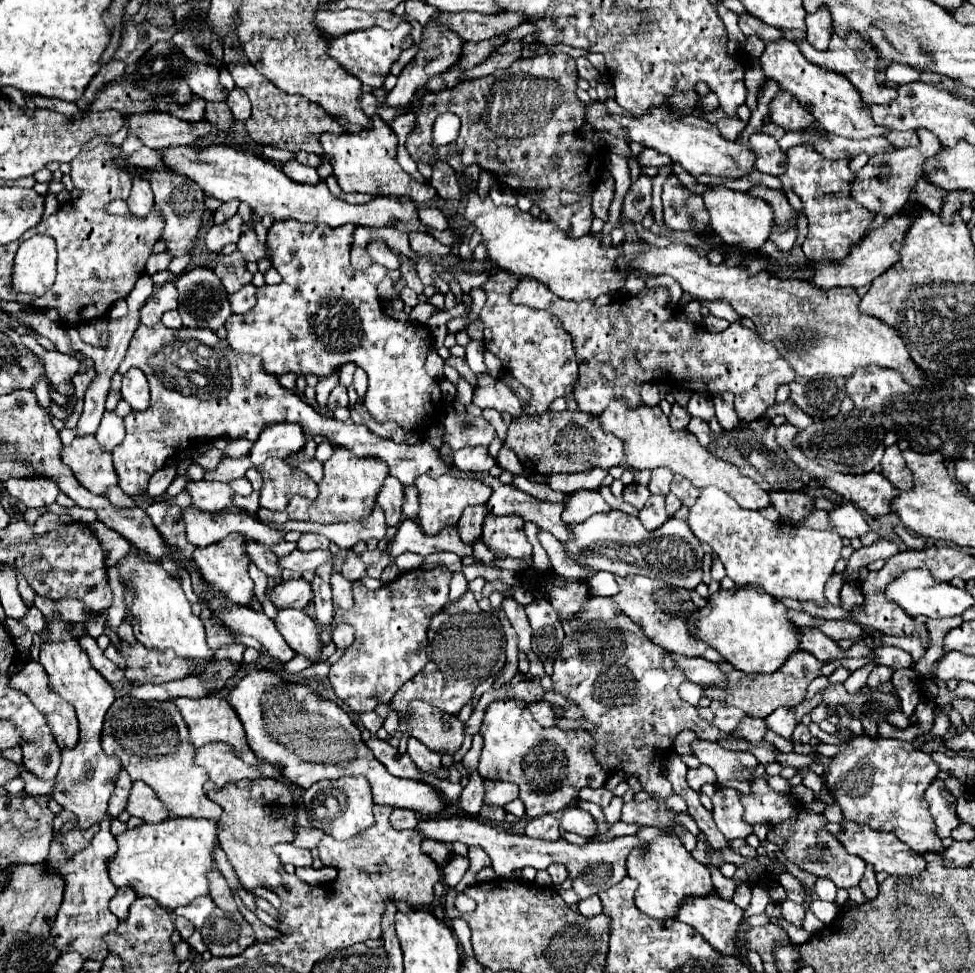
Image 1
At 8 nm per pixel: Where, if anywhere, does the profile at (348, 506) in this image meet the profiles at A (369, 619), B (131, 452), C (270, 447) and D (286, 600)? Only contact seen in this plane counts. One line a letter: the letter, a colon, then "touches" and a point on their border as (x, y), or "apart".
A: apart
B: touches (365, 457)
C: apart
D: apart

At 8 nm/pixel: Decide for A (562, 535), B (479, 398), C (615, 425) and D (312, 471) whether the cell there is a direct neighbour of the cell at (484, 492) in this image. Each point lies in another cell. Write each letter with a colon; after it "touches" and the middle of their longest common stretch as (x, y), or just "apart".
A: touches (489, 486)
B: apart
C: apart
D: apart

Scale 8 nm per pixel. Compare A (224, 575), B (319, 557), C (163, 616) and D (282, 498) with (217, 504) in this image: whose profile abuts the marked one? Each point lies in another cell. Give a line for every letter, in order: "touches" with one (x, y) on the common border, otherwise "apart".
A: apart
B: apart
C: apart
D: apart

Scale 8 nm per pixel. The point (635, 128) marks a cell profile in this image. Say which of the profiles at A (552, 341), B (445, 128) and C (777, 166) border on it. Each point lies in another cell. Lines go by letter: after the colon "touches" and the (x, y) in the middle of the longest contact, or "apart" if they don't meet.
A: apart
B: apart
C: touches (750, 148)

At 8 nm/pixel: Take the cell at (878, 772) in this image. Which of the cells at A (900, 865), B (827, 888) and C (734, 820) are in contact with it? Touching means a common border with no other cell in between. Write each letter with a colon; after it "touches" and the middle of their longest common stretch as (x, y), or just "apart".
A: touches (886, 831)
B: apart
C: apart

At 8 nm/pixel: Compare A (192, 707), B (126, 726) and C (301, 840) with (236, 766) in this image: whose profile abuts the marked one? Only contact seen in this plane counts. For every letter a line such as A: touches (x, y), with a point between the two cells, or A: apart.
A: touches (223, 742)
B: touches (200, 765)
C: apart

